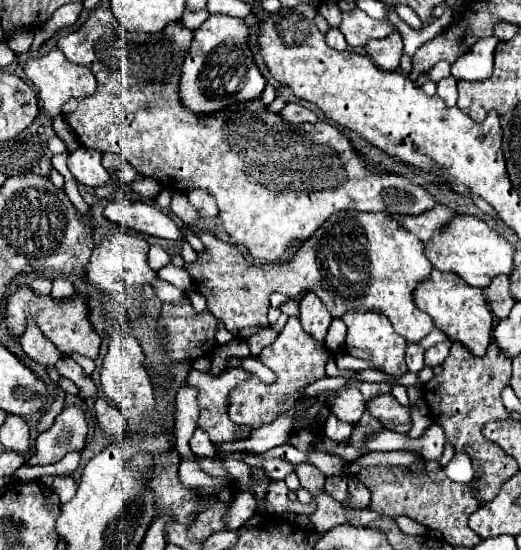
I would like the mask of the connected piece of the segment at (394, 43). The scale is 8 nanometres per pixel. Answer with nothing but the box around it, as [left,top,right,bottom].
[364,32,402,70]

